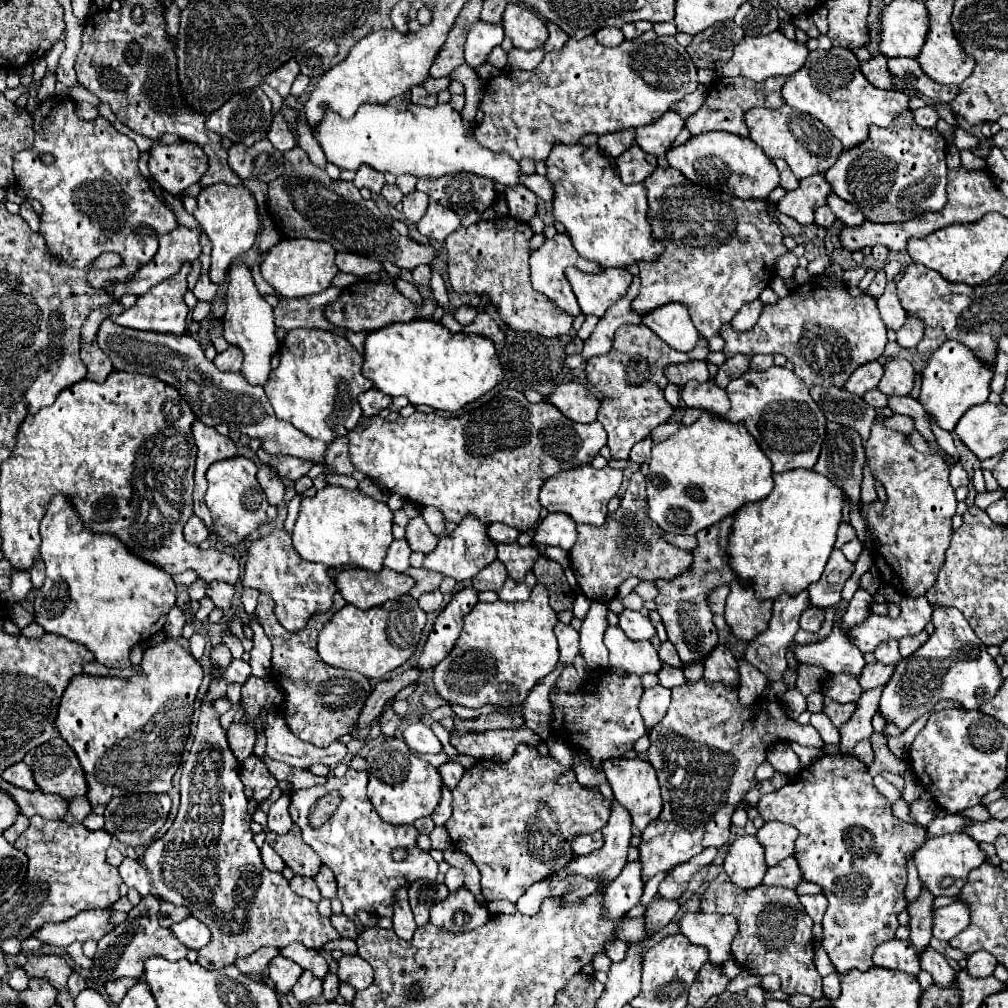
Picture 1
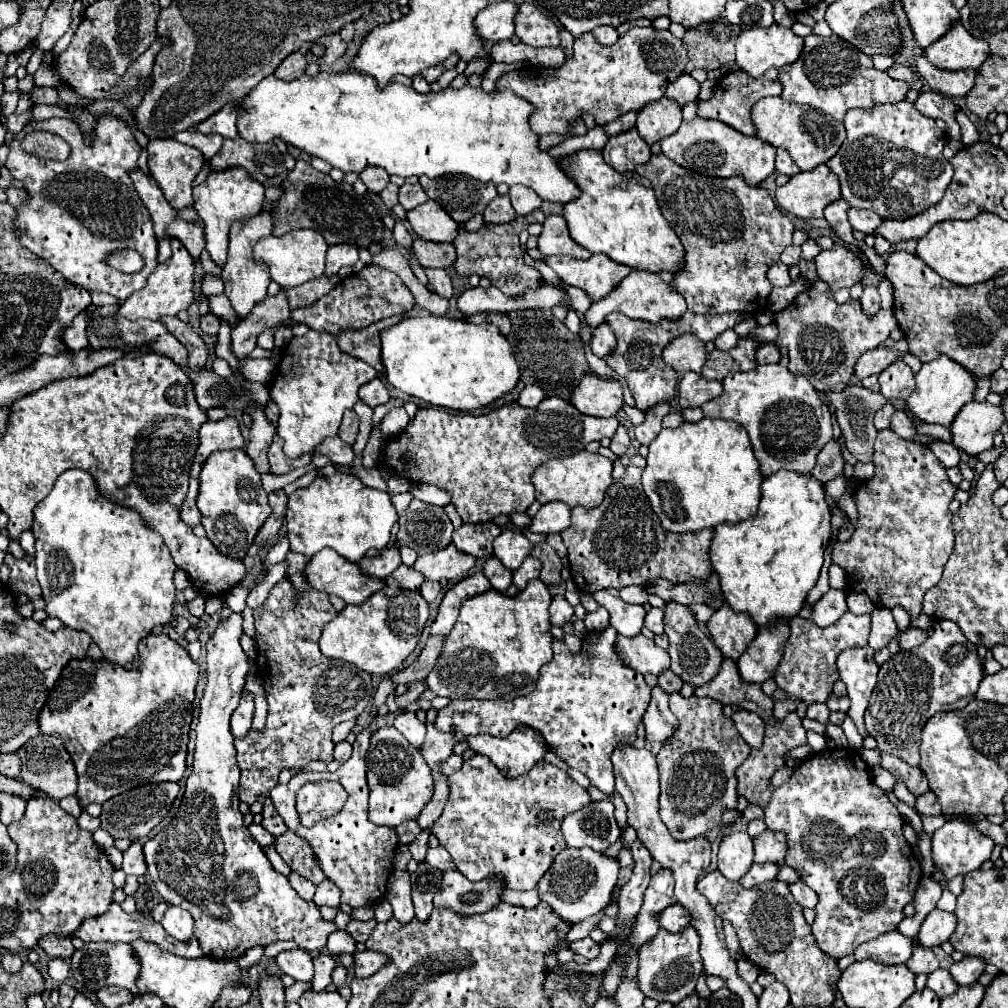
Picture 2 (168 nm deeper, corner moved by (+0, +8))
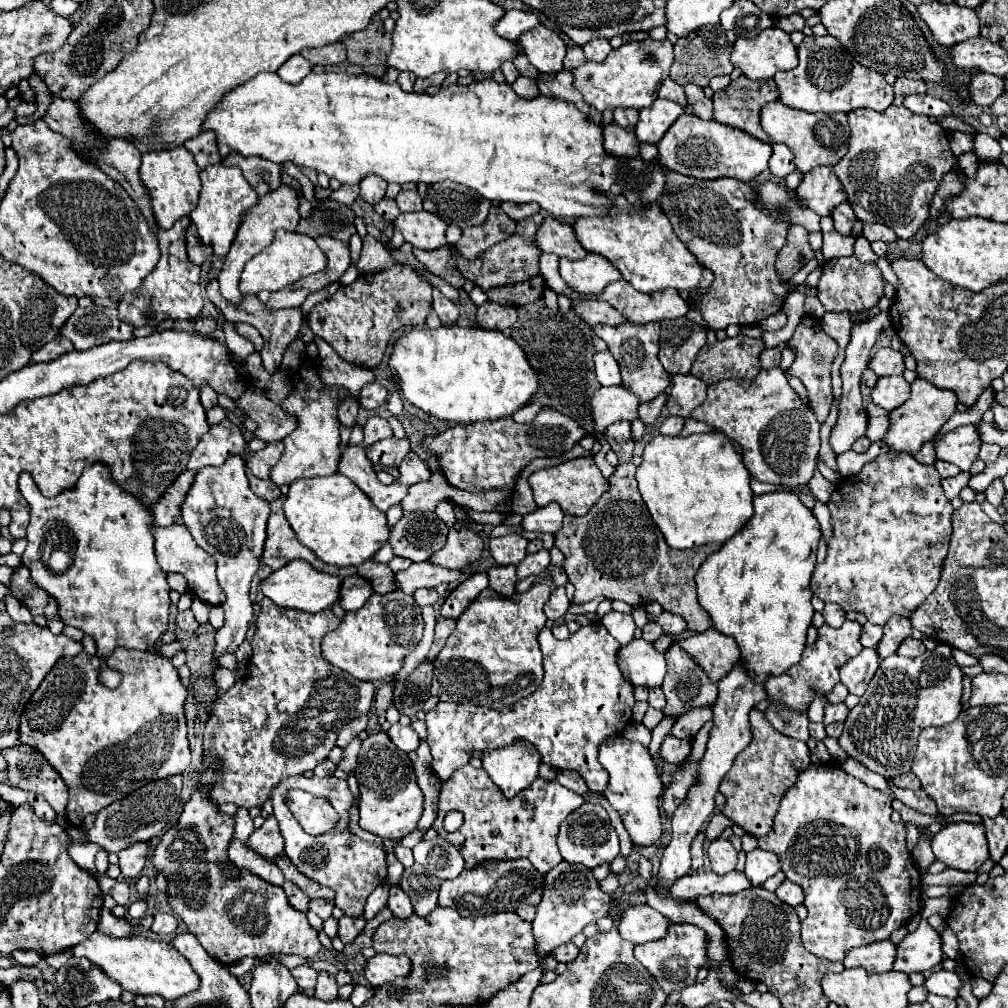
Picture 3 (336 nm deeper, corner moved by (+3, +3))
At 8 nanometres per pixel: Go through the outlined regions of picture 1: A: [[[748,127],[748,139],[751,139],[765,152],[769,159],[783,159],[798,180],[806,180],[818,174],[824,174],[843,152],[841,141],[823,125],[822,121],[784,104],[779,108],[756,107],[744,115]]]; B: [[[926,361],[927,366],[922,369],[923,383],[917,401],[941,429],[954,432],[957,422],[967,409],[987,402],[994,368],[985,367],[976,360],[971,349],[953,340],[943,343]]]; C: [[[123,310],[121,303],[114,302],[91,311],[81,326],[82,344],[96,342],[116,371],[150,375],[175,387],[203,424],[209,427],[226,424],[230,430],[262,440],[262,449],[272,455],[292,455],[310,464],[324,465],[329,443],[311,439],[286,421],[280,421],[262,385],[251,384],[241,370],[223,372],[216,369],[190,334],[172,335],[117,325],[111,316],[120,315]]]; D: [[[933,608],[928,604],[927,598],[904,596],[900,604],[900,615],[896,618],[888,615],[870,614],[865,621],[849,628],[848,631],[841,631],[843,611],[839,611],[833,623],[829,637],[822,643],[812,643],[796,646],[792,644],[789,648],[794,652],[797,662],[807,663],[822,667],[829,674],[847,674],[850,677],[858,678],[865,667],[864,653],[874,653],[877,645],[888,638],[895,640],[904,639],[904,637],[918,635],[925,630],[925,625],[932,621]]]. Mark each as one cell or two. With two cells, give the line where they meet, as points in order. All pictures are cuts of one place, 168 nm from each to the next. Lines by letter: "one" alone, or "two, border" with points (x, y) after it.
A: one
B: one
C: two, border (110, 318), (105, 318), (98, 326), (95, 332), (96, 341)
D: two, border (845, 632), (844, 636), (863, 653)

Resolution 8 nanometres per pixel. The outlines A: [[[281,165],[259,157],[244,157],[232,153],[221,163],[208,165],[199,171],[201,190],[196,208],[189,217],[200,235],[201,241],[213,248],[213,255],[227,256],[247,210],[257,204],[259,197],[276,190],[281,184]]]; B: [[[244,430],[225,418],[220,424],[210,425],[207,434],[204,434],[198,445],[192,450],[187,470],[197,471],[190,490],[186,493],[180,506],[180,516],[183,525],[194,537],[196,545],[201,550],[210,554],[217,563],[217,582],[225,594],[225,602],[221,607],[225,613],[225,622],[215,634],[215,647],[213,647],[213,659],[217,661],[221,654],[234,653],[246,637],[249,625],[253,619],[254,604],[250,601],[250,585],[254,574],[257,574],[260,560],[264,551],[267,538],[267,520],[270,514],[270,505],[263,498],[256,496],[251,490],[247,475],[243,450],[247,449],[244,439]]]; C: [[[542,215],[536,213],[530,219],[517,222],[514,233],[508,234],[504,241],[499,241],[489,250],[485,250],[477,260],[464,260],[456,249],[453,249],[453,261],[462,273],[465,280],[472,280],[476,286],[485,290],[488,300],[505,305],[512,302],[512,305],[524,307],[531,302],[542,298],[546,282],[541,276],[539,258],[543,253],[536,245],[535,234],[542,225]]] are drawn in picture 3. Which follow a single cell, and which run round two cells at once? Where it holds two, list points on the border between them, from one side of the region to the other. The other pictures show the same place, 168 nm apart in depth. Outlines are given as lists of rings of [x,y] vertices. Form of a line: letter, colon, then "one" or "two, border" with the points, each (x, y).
A: two, border (220, 163), (236, 166), (253, 187), (258, 197)
B: two, border (241, 455), (229, 456), (220, 465), (206, 465), (197, 471)
C: two, border (540, 275), (532, 275), (508, 285), (494, 286), (485, 291)

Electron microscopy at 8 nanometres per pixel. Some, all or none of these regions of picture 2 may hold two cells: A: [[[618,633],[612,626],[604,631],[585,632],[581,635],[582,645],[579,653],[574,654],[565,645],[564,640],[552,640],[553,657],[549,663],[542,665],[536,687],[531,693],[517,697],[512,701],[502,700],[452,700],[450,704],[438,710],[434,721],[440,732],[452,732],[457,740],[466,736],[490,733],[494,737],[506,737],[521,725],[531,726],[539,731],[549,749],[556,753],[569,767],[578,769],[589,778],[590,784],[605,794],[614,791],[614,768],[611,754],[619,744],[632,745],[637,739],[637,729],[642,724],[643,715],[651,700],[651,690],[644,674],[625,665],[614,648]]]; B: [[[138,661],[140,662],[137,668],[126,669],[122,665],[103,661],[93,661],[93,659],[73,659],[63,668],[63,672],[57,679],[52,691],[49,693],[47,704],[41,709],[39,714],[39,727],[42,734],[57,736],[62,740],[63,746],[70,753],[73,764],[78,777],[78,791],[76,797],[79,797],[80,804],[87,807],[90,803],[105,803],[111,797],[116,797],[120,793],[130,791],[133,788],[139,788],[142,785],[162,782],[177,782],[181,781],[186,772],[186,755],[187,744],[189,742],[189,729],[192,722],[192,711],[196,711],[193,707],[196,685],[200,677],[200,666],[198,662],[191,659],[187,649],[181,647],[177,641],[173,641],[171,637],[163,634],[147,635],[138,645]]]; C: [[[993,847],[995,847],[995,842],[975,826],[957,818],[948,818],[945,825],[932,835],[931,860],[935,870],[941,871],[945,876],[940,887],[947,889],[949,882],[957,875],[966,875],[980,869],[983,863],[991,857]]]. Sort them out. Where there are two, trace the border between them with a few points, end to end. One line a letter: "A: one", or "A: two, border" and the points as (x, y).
A: one
B: one
C: one

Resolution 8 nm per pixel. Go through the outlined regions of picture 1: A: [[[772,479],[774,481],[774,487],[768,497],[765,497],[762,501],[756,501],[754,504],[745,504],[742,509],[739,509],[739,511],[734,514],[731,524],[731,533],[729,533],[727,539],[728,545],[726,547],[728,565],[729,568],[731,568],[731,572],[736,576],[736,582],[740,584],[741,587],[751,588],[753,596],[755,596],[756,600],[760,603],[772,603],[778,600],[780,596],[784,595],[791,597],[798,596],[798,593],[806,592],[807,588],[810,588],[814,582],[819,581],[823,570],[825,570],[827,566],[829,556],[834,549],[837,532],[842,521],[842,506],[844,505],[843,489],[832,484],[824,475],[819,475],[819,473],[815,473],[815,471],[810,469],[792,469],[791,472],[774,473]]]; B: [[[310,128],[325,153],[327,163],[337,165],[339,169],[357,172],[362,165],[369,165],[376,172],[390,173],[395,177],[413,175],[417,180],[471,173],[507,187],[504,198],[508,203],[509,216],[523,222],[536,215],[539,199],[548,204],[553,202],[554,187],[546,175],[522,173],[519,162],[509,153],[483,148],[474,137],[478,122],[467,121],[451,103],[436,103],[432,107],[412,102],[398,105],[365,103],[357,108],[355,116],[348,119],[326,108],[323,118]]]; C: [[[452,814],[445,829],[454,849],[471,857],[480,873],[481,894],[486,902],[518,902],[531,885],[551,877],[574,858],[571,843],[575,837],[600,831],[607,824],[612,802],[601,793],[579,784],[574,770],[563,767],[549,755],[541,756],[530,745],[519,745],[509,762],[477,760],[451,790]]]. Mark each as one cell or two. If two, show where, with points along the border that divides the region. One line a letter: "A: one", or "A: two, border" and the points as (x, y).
A: one
B: two, border (507, 187), (522, 185), (528, 188), (538, 199)
C: one

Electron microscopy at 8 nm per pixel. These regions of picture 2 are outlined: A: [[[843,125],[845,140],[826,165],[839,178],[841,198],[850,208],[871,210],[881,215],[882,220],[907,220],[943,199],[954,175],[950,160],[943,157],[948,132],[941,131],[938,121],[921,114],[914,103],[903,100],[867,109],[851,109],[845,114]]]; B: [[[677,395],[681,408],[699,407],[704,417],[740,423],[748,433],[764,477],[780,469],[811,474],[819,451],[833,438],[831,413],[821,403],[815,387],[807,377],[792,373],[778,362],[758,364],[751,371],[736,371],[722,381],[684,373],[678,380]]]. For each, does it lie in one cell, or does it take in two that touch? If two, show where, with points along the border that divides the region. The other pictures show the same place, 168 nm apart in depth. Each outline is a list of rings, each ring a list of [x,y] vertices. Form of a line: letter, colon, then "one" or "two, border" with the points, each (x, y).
A: one
B: two, border (722, 381), (722, 392), (718, 396), (707, 400), (700, 408)

